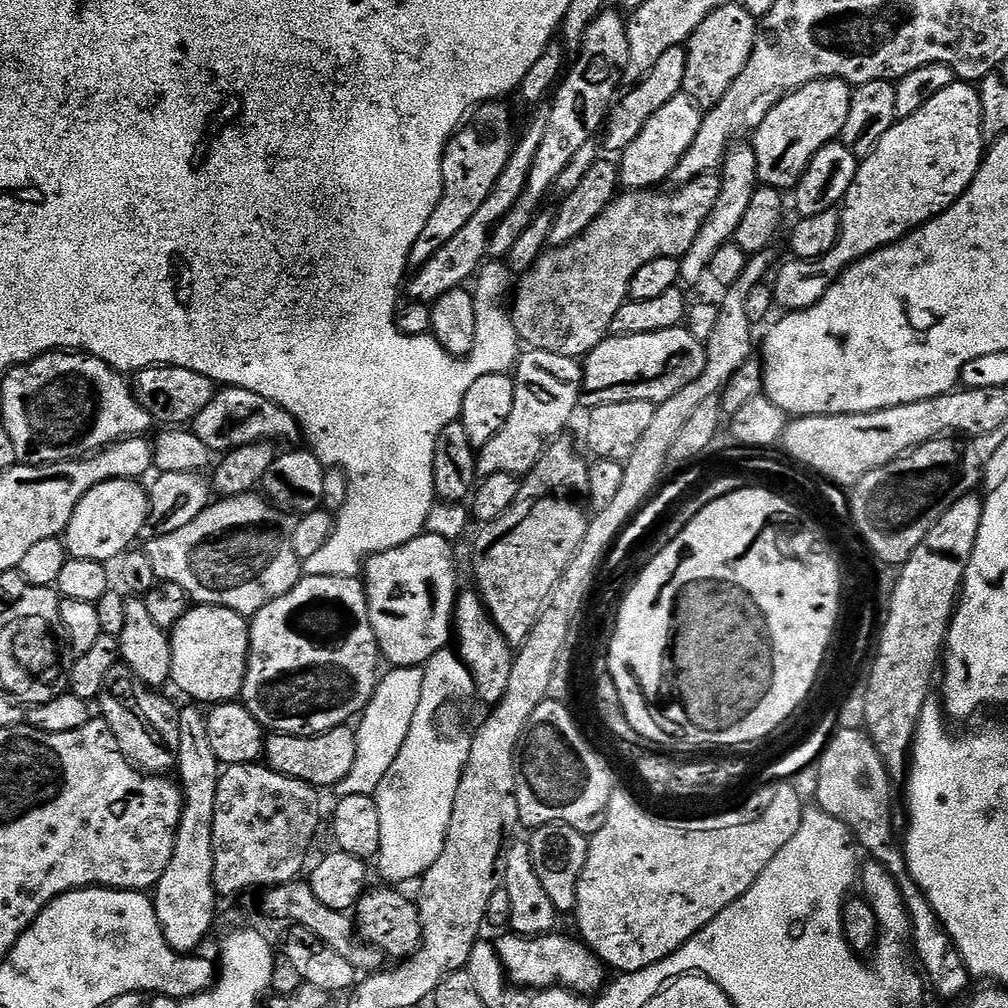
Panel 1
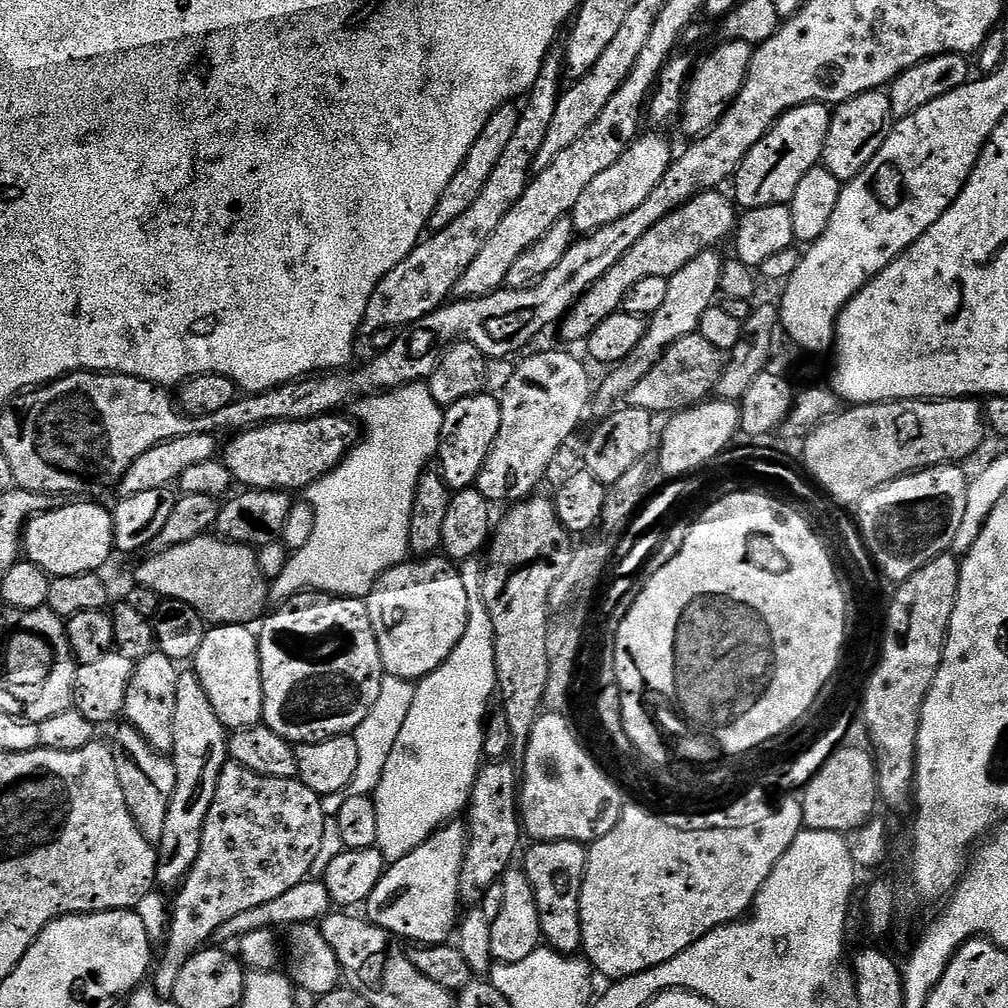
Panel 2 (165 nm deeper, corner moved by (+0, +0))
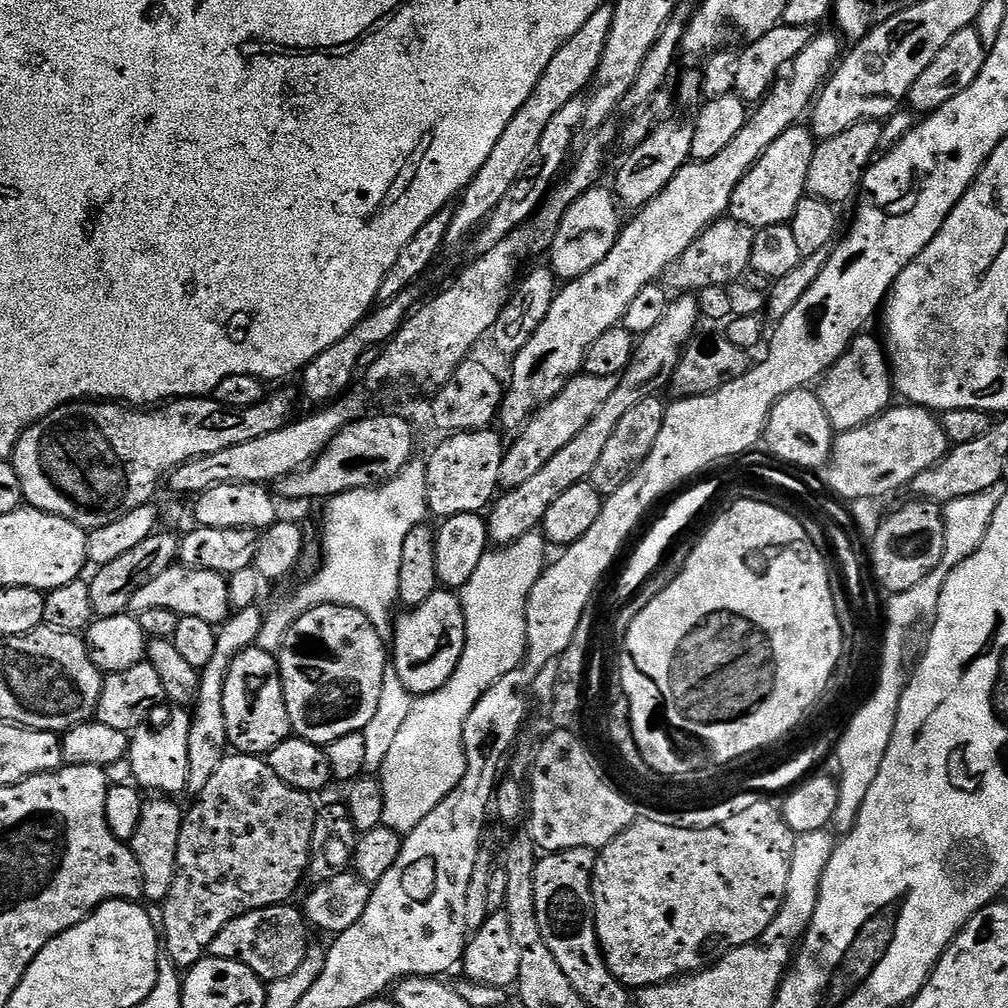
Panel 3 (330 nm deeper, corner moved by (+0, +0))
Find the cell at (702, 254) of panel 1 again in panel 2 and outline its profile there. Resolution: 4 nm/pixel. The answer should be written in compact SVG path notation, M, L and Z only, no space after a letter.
M709 250L698 254L698 258L686 262L686 266L678 270L678 274L668 277L665 302L650 318L642 342L638 342L638 346L634 346L631 354L609 371L612 373L595 389L594 412L596 408L597 417L603 418L610 415L628 393L634 390L634 386L642 382L642 378L646 378L650 370L654 370L654 366L670 346L674 346L682 338L699 333L702 316L706 314L706 310L710 310L717 303L720 296L720 279L725 257L719 256L716 252L719 251Z

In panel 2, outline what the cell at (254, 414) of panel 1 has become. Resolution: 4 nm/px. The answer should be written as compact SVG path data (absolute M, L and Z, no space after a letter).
M329 414L326 416L317 416L314 420L279 420L278 422L270 422L269 424L260 424L257 428L248 428L244 432L237 432L231 437L232 440L228 445L223 445L222 448L222 461L223 464L232 475L233 481L237 485L243 486L245 489L257 488L258 490L274 490L275 492L286 492L289 494L297 494L296 492L303 493L314 482L318 482L326 475L327 472L333 472L337 466L343 462L344 457L356 447L358 441L361 439L362 432L359 427L351 419L350 421L344 417L344 414Z

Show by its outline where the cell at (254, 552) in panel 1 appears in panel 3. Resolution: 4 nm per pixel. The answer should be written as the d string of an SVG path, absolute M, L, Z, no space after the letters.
M182 563L162 570L154 582L146 582L138 594L134 594L130 605L131 611L138 614L142 610L174 610L174 614L202 618L202 622L210 622L219 626L228 619L233 611L232 595L228 589L228 576L214 570L198 570L188 568Z

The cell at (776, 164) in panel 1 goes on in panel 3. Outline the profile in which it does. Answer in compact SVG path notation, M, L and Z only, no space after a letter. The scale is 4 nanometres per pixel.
M804 126L778 134L778 138L774 138L774 142L766 146L762 158L758 158L758 162L754 162L742 182L738 182L738 190L734 190L734 198L730 198L727 215L757 230L789 223L798 202L806 195L810 158L814 158L817 143L817 137Z

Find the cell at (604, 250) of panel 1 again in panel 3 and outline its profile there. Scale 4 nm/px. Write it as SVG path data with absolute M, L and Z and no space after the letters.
M731 218L715 220L670 266L662 280L673 293L695 294L706 286L727 286L737 283L749 271L750 250L754 250L757 229Z

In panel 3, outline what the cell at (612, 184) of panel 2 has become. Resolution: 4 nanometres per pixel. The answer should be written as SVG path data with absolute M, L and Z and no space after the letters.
M604 186L591 188L579 196L570 210L566 210L558 226L558 234L550 245L550 267L561 281L567 282L586 274L586 270L594 270L594 266L598 266L598 262L610 254L614 242L620 237L622 219L619 211L621 209L615 195L609 189L607 192Z

